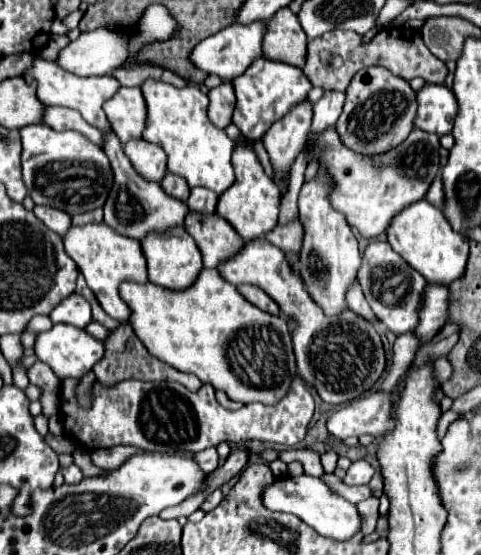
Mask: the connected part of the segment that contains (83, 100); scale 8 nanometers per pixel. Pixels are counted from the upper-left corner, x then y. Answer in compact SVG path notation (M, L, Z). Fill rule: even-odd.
M34 55L32 65L24 71L22 75L28 83L34 81L36 83L36 95L44 105L58 105L58 107L68 107L78 111L90 125L102 129L102 131L110 131L110 125L106 123L106 115L102 111L102 103L106 99L110 99L110 95L114 95L114 91L118 91L118 81L110 75L102 75L102 77L78 77L66 69L62 69L58 63L44 59L42 55Z

